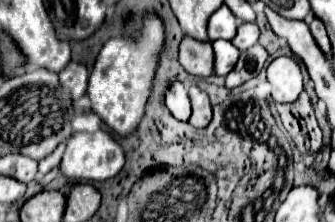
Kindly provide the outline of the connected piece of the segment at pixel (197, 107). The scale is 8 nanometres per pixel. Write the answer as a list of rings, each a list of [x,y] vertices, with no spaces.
[[[190,86],[188,94],[190,94],[190,100],[192,100],[190,124],[194,128],[206,128],[210,124],[210,118],[212,118],[212,106],[210,106],[208,94],[202,92],[198,86]]]

